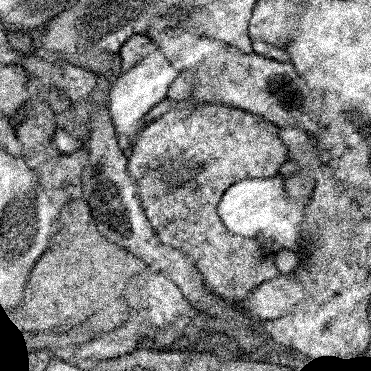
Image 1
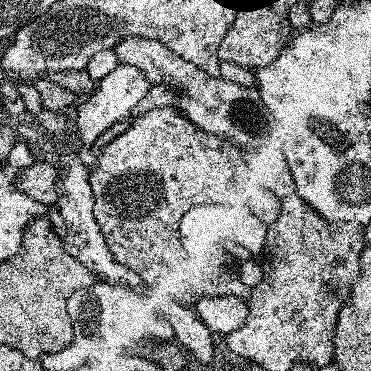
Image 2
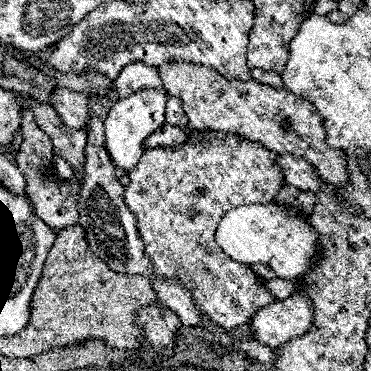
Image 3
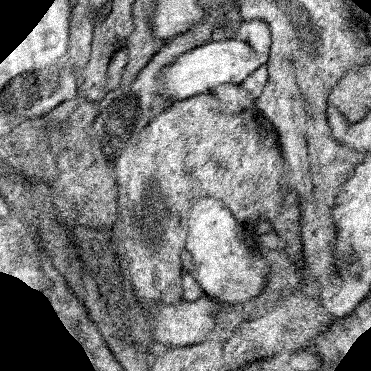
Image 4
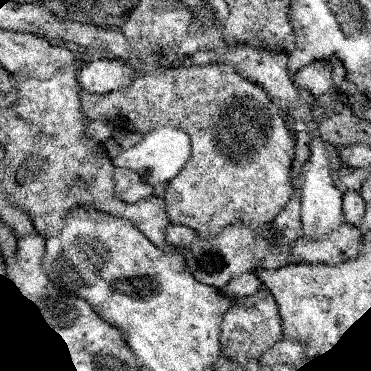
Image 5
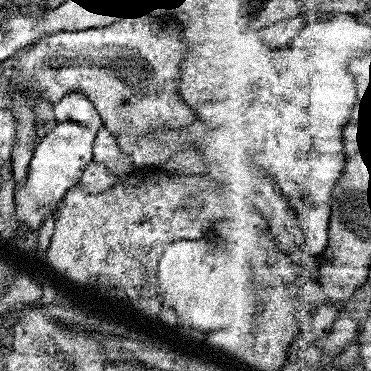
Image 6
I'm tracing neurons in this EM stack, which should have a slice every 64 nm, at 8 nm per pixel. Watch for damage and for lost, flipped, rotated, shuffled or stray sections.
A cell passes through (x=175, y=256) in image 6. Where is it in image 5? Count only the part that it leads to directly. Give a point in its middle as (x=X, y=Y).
(x=162, y=152)

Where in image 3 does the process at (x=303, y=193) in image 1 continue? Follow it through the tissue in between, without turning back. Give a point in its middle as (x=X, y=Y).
(x=305, y=203)

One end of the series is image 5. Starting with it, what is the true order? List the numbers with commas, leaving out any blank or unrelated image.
5, 2, 1, 3, 4, 6

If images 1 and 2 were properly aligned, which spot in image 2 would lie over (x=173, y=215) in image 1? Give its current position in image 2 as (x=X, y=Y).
(x=130, y=233)

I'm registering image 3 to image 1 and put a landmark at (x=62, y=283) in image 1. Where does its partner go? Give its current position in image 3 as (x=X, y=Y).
(x=60, y=309)

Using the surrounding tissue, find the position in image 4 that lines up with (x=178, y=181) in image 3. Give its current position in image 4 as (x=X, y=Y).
(x=208, y=134)

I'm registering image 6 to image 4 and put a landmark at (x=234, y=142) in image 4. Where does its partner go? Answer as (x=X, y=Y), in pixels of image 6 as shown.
(x=134, y=201)

